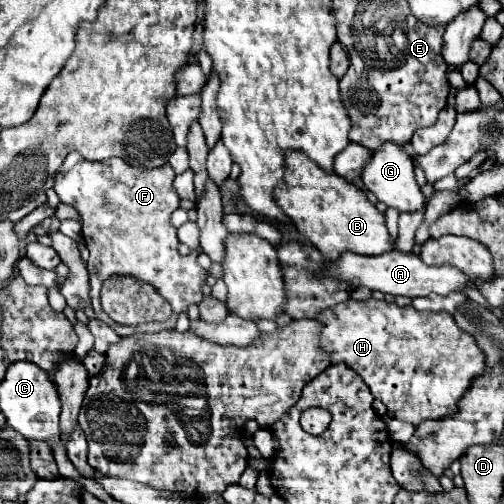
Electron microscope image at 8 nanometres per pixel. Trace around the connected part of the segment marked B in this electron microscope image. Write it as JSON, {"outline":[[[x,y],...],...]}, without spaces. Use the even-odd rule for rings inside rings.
{"outline":[[[302,151],[286,153],[286,171],[272,195],[298,233],[302,233],[324,255],[324,259],[332,261],[344,251],[358,255],[380,255],[394,249],[394,241],[386,229],[386,219],[368,201],[366,193],[354,183],[344,181],[340,175],[326,173]]]}

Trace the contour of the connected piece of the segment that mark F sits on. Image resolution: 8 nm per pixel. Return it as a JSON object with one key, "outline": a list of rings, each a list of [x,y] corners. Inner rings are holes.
{"outline":[[[70,153],[56,173],[54,191],[58,191],[62,203],[76,207],[82,215],[82,237],[90,251],[88,273],[94,313],[120,337],[174,329],[178,315],[188,309],[188,305],[200,303],[204,297],[200,285],[206,279],[206,271],[196,261],[198,251],[180,255],[176,227],[170,223],[170,215],[180,207],[180,197],[172,185],[174,177],[176,173],[168,163],[160,169],[138,169],[126,165],[118,157],[108,161],[88,161],[80,153]],[[112,275],[136,275],[138,279],[154,285],[172,305],[170,319],[140,325],[120,325],[108,319],[100,307],[100,287],[104,279]]]}

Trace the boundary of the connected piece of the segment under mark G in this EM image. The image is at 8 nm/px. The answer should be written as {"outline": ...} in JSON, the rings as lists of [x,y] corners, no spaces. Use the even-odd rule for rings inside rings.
{"outline":[[[388,141],[372,151],[370,161],[362,169],[362,181],[364,181],[364,187],[378,197],[378,201],[386,203],[388,207],[396,207],[398,211],[416,211],[426,201],[414,179],[412,157],[400,145],[396,145],[392,141]]]}

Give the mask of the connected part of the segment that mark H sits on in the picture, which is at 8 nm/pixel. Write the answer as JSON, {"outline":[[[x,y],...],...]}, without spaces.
{"outline":[[[348,299],[342,305],[322,309],[316,315],[316,321],[322,323],[320,347],[330,355],[332,363],[344,361],[354,369],[370,387],[372,395],[380,399],[396,419],[408,423],[422,423],[426,419],[438,419],[446,413],[454,413],[460,397],[470,389],[472,377],[486,367],[486,355],[478,347],[476,339],[462,331],[450,313],[440,311],[416,311],[414,307],[398,307],[390,301],[366,299],[354,301]]]}

